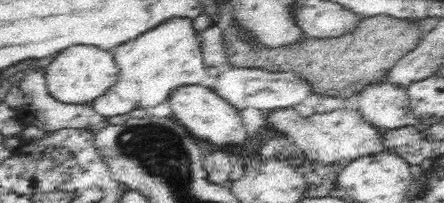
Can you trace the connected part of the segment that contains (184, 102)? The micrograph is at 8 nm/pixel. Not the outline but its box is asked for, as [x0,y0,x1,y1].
[167,83,246,148]

